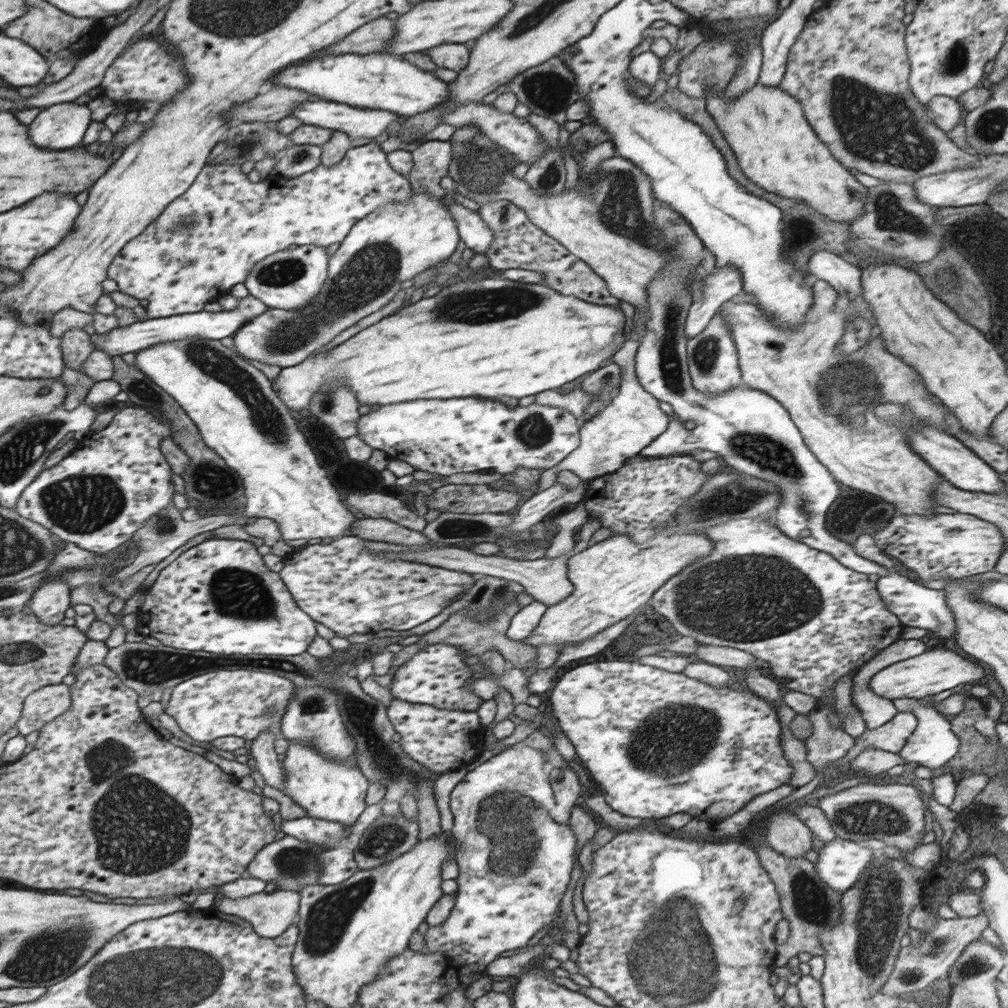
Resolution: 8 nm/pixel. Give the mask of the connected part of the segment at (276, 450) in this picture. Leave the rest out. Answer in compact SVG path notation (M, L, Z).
M184 338L138 350L134 365L180 404L199 429L202 441L238 474L245 488L244 515L274 520L285 542L311 543L324 538L334 541L353 536L356 516L342 503L338 490L328 478L329 472L319 465L294 417L274 392L272 382L256 366L222 345L220 340L210 338Z

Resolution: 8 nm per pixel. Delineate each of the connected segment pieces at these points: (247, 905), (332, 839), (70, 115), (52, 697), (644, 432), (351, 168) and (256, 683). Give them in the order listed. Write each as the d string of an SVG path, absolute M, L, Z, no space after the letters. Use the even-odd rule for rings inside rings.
M273 890L238 898L224 897L216 911L246 920L261 938L277 938L298 920L300 896L294 890Z
M384 798L373 805L367 805L364 812L358 816L358 820L349 828L345 828L340 822L332 822L330 820L312 818L306 816L304 818L296 818L294 820L282 820L281 830L286 835L298 838L302 842L309 844L318 844L322 846L324 853L320 860L321 866L326 872L319 878L319 885L332 885L336 882L342 883L350 879L356 871L359 870L357 862L354 858L354 849L358 846L359 840L364 839L365 830L375 822L375 820L383 815L381 809L384 804Z
M61 102L41 108L30 126L40 146L48 146L50 150L64 150L83 142L91 123L90 116L92 112L87 104Z
M62 683L35 690L24 702L24 712L15 728L24 737L34 730L40 732L42 726L64 714L71 702L70 686Z
M627 337L620 350L612 356L611 360L620 365L622 371L622 382L620 382L618 395L609 406L582 424L578 448L558 465L546 469L540 474L538 492L554 485L558 474L566 470L574 472L581 481L614 473L668 429L670 417L660 410L660 401L646 392L638 382L634 370L635 354L638 347L638 341Z
M366 141L362 143L356 143L348 152L344 155L344 158L336 164L336 166L322 166L318 165L314 170L304 173L296 178L288 179L287 177L279 176L278 180L268 186L268 182L262 182L262 184L252 183L248 176L240 170L240 161L229 161L221 164L207 164L200 172L199 176L195 179L191 188L183 195L168 205L160 214L159 218L156 218L152 225L147 225L147 228L136 238L132 238L131 242L128 242L124 246L122 252L112 262L110 269L108 270L107 277L112 278L118 284L118 291L124 294L129 294L139 300L148 300L150 318L164 318L167 316L174 316L177 314L188 314L200 312L203 309L204 304L212 298L218 299L218 292L222 295L222 292L228 292L234 284L238 282L244 282L248 278L248 274L251 274L251 269L254 268L258 262L264 261L264 258L270 257L271 254L280 252L280 250L290 249L292 247L306 246L314 244L314 246L322 246L326 248L332 244L340 244L344 237L347 236L349 230L360 219L367 217L376 208L387 204L388 202L407 202L411 198L411 192L414 191L407 177L398 174L389 164L387 160L387 154L382 151L382 148L378 146L374 141Z
M240 669L206 672L173 687L165 712L176 720L182 732L198 742L232 736L255 740L266 730L274 730L279 734L280 720L296 692L296 685L289 679Z

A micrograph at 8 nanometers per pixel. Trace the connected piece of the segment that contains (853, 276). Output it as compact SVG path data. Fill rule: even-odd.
M826 250L812 254L808 266L815 277L828 281L839 294L848 294L848 298L860 300L862 270L859 267Z

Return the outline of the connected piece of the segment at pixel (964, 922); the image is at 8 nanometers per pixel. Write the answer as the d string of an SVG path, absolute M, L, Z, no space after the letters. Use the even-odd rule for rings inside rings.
M920 903L910 914L909 926L920 931L924 930L924 942L918 947L909 945L900 948L898 959L894 962L894 970L880 988L880 993L901 998L900 995L904 992L926 989L940 976L946 976L951 966L961 956L964 948L968 946L969 940L980 938L982 930L989 927L989 919L981 913L976 917L936 920L928 906Z

